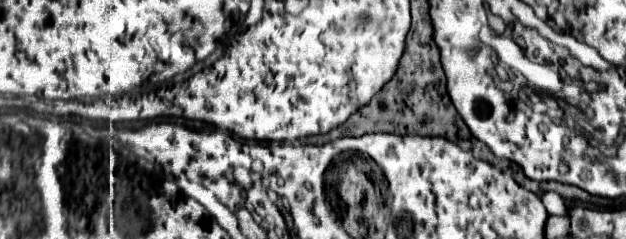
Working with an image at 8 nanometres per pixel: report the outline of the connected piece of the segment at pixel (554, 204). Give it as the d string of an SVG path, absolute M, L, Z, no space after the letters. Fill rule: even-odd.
M542 192L540 200L546 206L548 214L566 214L566 210L568 210L568 206L562 200L562 196L556 194L556 192Z

